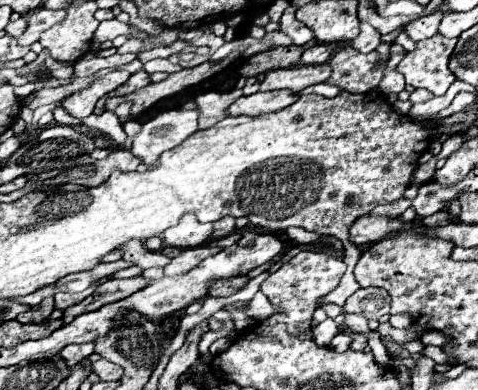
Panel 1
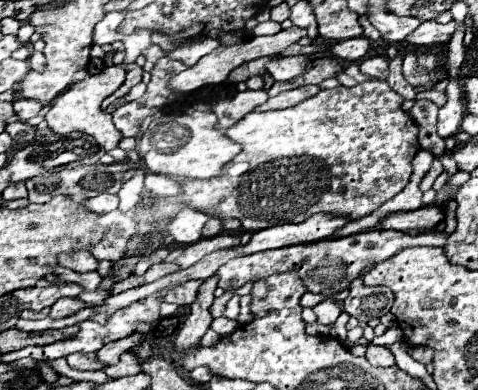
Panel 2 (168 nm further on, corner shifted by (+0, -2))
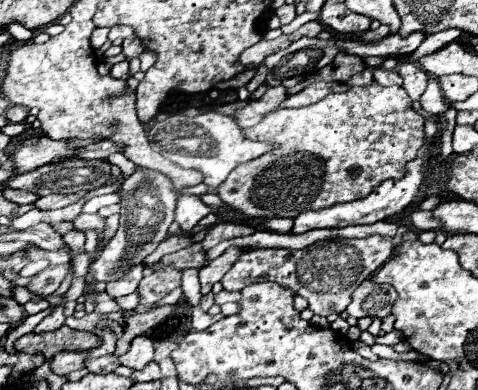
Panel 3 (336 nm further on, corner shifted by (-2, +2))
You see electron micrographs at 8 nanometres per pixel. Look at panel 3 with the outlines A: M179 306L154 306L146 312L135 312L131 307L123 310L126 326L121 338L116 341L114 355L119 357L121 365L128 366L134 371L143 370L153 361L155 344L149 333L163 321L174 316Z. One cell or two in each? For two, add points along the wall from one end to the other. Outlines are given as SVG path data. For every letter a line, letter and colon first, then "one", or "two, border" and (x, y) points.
A: two, border (148, 334), (137, 335), (130, 342), (129, 348), (122, 355), (118, 356)

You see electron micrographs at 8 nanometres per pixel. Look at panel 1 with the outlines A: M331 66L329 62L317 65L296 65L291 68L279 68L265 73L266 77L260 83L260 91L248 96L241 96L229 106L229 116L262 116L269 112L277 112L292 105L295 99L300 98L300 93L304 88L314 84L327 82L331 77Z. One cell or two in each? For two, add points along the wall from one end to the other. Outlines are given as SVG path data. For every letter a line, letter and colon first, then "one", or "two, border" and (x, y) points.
A: two, border (260, 91), (287, 88), (298, 93)

